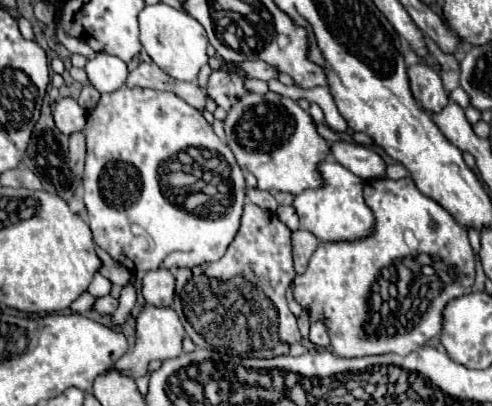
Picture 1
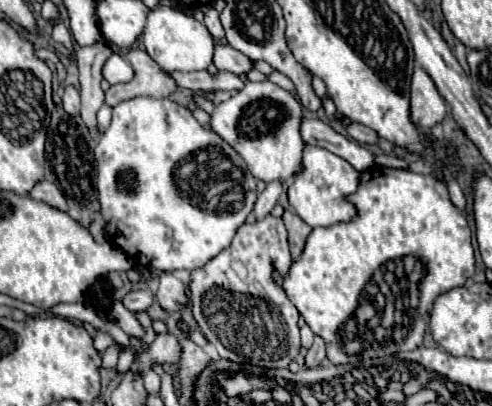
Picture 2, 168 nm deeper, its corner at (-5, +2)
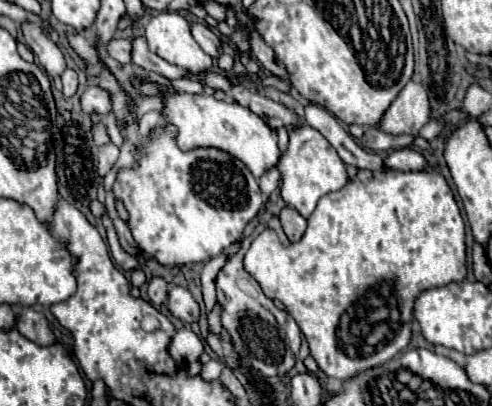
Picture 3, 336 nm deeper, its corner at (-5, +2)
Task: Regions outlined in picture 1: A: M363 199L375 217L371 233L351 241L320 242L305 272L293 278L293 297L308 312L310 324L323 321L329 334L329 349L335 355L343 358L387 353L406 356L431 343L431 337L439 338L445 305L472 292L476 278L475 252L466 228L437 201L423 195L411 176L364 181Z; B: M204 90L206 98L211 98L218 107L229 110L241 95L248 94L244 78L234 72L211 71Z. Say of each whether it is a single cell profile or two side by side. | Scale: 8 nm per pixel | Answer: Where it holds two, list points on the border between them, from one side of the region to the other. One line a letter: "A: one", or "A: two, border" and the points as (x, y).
A: one
B: one

